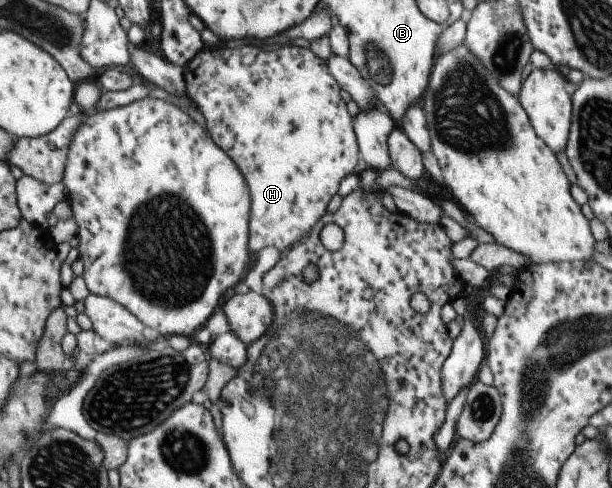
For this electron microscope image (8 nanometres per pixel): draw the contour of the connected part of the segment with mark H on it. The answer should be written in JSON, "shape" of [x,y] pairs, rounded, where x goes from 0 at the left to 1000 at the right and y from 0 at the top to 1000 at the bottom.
{"shape":[[[471,92],[451,98],[435,102],[413,94],[381,105],[368,94],[332,94],[296,137],[304,195],[335,244],[345,289],[381,328],[400,363],[410,412],[404,455],[407,518],[420,518],[433,506],[449,506],[464,518],[482,504],[533,434],[534,416],[551,395],[554,371],[590,340],[574,238],[554,197],[551,166],[534,145],[531,123],[515,115],[505,98]]]}

